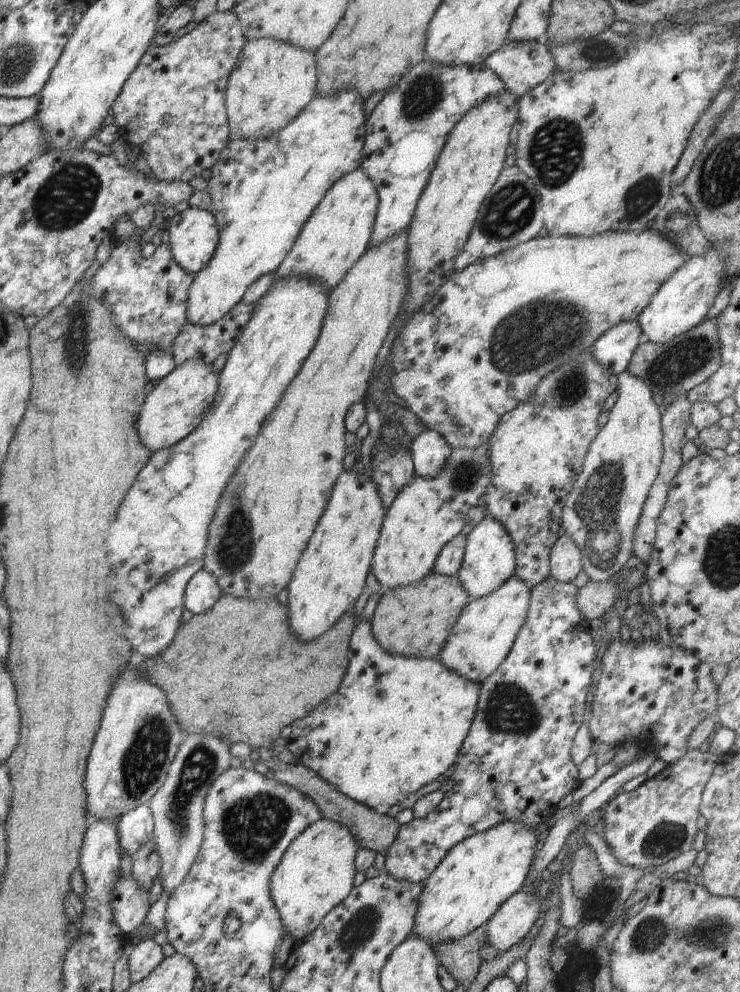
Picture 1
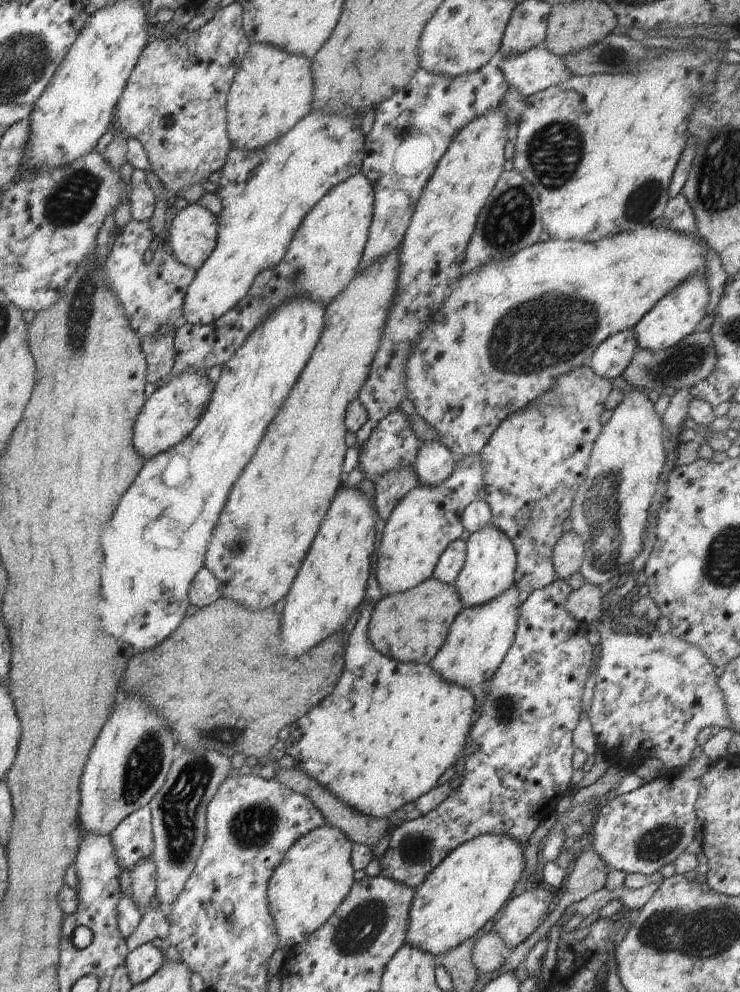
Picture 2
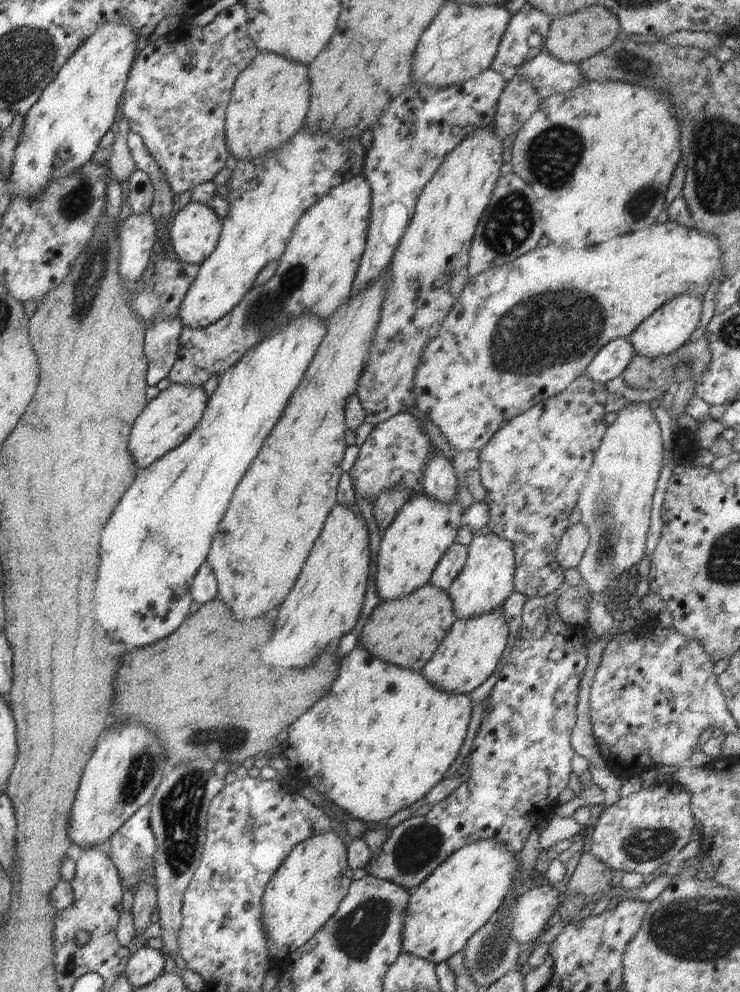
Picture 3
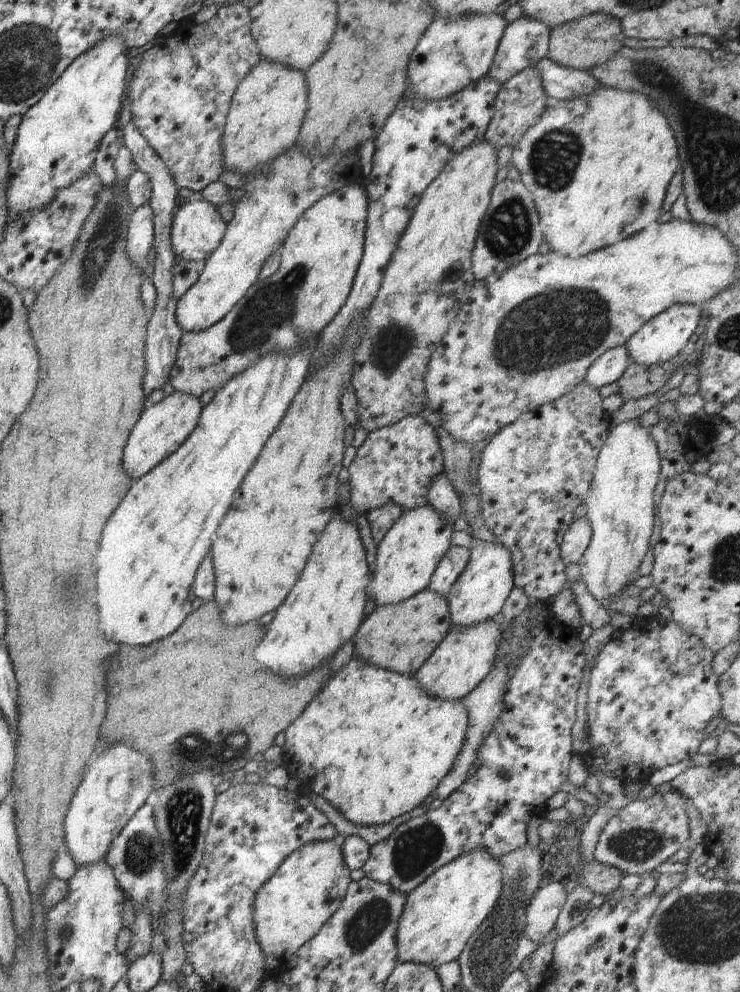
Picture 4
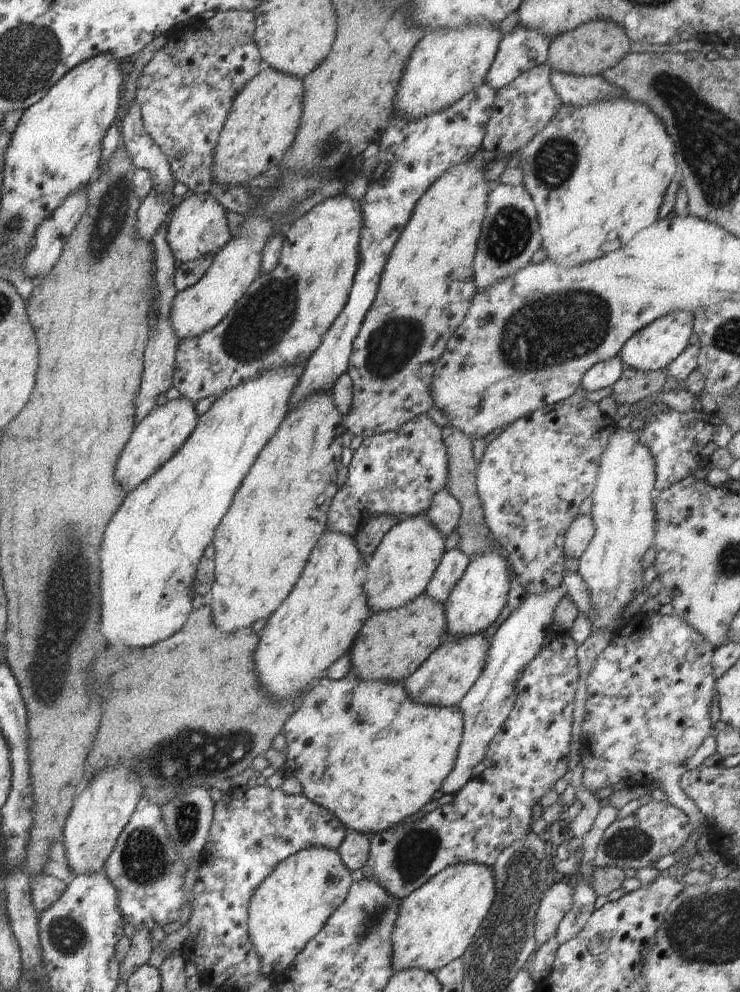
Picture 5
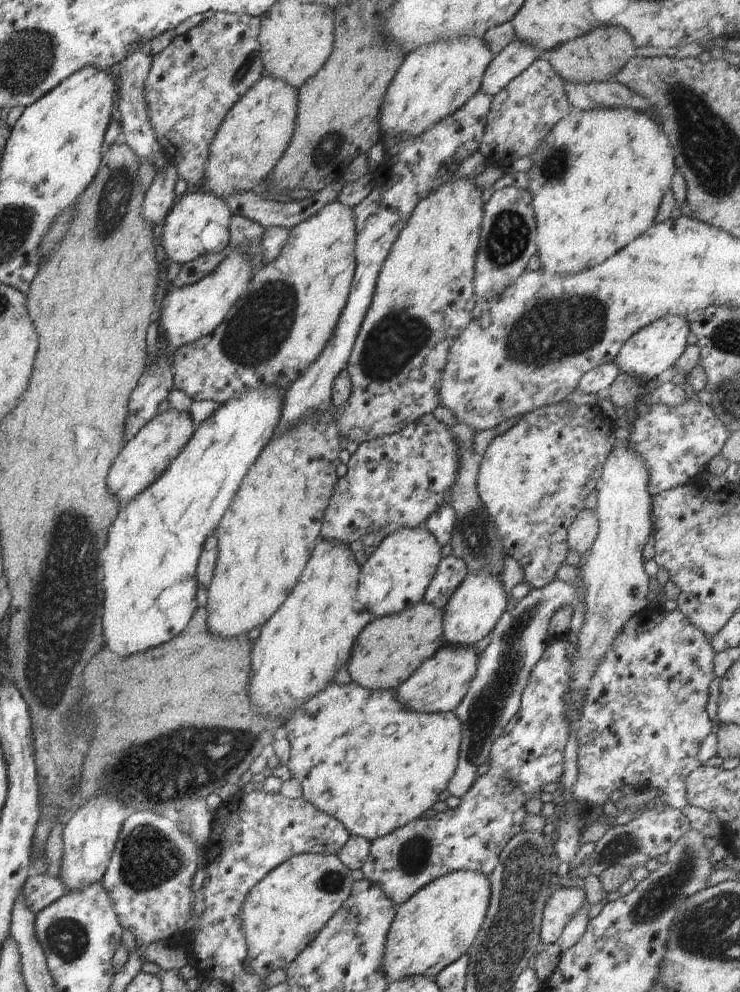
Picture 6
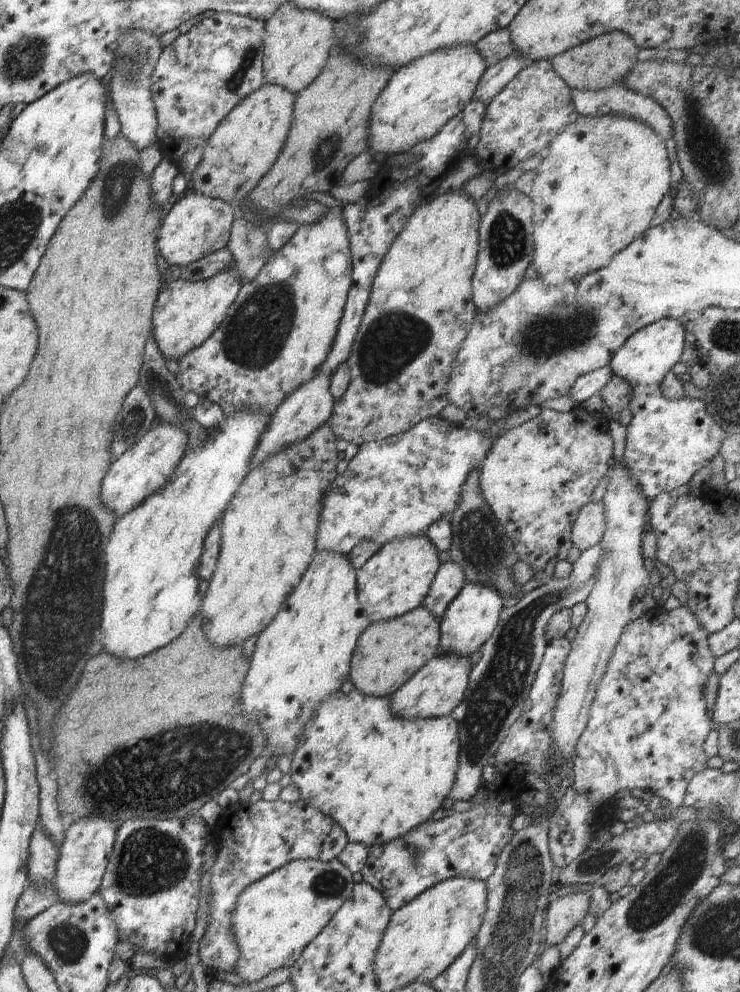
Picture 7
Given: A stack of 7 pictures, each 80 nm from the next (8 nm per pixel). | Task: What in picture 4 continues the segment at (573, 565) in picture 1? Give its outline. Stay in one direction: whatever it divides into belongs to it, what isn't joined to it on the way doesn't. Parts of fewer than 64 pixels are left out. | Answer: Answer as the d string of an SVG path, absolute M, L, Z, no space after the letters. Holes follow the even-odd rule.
M586 516L580 517L568 527L560 545L560 556L565 566L571 562L577 563L582 558L591 541L592 533L593 530Z

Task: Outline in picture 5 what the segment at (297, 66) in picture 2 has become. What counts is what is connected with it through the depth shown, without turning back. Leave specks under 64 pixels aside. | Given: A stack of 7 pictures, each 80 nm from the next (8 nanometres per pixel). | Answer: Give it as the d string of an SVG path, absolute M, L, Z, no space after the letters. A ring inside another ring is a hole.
M263 65L260 72L234 98L226 122L223 124L224 128L218 136L218 144L216 144L214 152L214 172L212 172L214 183L241 187L241 184L252 180L252 178L272 173L295 140L294 134L298 130L298 122L302 120L304 95L305 86L302 79Z

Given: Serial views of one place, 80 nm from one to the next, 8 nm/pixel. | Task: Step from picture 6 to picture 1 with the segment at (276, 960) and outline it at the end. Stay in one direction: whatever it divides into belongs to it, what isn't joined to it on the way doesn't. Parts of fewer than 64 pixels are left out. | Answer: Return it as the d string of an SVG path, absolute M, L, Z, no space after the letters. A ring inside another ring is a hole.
M322 819L311 824L284 852L270 881L270 894L279 912L284 932L298 943L304 941L336 905L342 904L354 887L356 851L360 846L344 826Z

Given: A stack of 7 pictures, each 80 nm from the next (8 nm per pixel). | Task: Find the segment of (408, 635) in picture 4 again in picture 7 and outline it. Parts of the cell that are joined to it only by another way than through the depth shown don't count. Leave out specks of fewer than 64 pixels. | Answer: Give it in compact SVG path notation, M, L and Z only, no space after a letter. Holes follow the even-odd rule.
M424 606L387 621L370 622L352 653L349 681L358 692L390 697L431 658L441 654L439 620Z

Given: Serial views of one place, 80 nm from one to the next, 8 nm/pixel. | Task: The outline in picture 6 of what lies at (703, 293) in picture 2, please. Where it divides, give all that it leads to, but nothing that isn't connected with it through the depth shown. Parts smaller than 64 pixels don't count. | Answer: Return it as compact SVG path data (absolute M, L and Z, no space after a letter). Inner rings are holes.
M668 315L654 321L649 326L636 332L631 338L628 338L613 362L616 362L616 366L620 368L621 372L626 372L630 376L636 376L636 378L648 382L652 378L657 378L668 368L674 367L678 358L688 347L687 338L690 332L686 316Z

